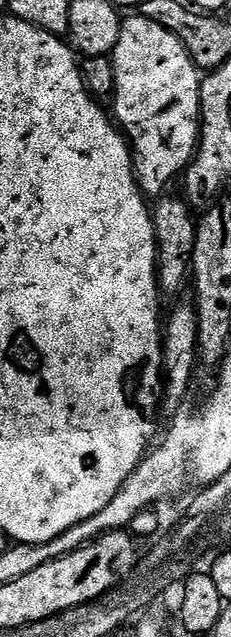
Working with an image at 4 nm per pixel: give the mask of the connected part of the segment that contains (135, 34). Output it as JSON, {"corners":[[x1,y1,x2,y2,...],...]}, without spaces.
{"corners":[[143,16,125,17,120,24,118,44,110,55,116,77,115,121,126,135,132,152,132,167,136,170,136,182,146,196,160,196,172,181,179,179,200,143,200,83,201,71,186,52,182,40,174,36,162,24]]}

